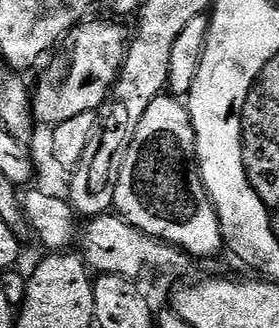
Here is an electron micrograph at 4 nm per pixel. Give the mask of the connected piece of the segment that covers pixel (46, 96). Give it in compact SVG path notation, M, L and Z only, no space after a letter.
M107 21L87 24L76 25L69 34L71 50L67 53L67 73L51 65L47 74L40 79L39 86L34 86L33 108L40 126L54 127L77 115L95 113L119 78L119 68L123 65L125 46L129 41L129 29L123 25L110 25Z

